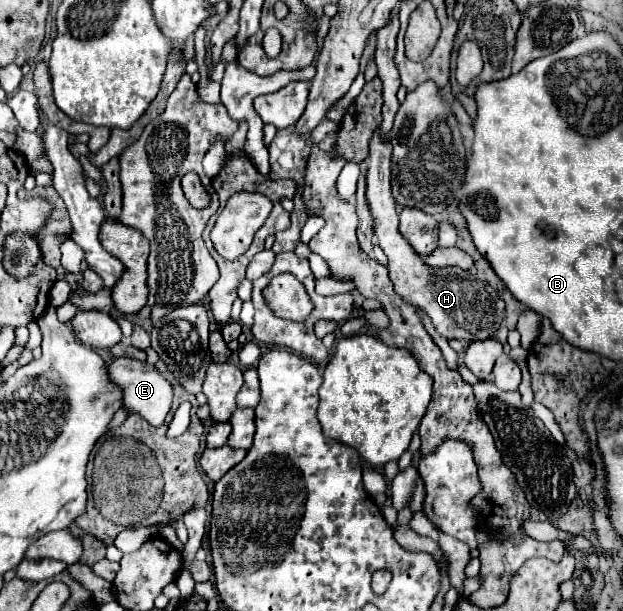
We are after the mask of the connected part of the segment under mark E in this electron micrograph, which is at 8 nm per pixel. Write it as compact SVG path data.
M121 357L115 359L109 365L109 375L113 383L123 387L123 405L129 409L129 413L139 413L143 415L151 425L161 425L171 409L171 399L173 399L173 385L149 363L141 363L131 357Z

